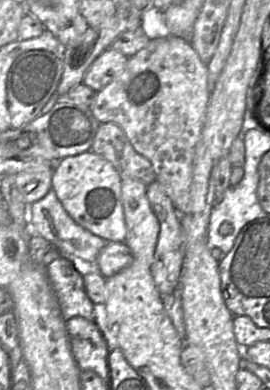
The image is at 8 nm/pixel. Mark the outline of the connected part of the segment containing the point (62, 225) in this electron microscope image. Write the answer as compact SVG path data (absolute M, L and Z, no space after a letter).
M50 189L43 198L32 203L32 220L30 222L30 228L36 235L40 235L54 244L59 249L60 254L71 254L90 263L96 263L101 250L108 244L108 242L112 242L92 234L90 231L77 224L65 211L61 202L57 198L55 191L52 189Z

